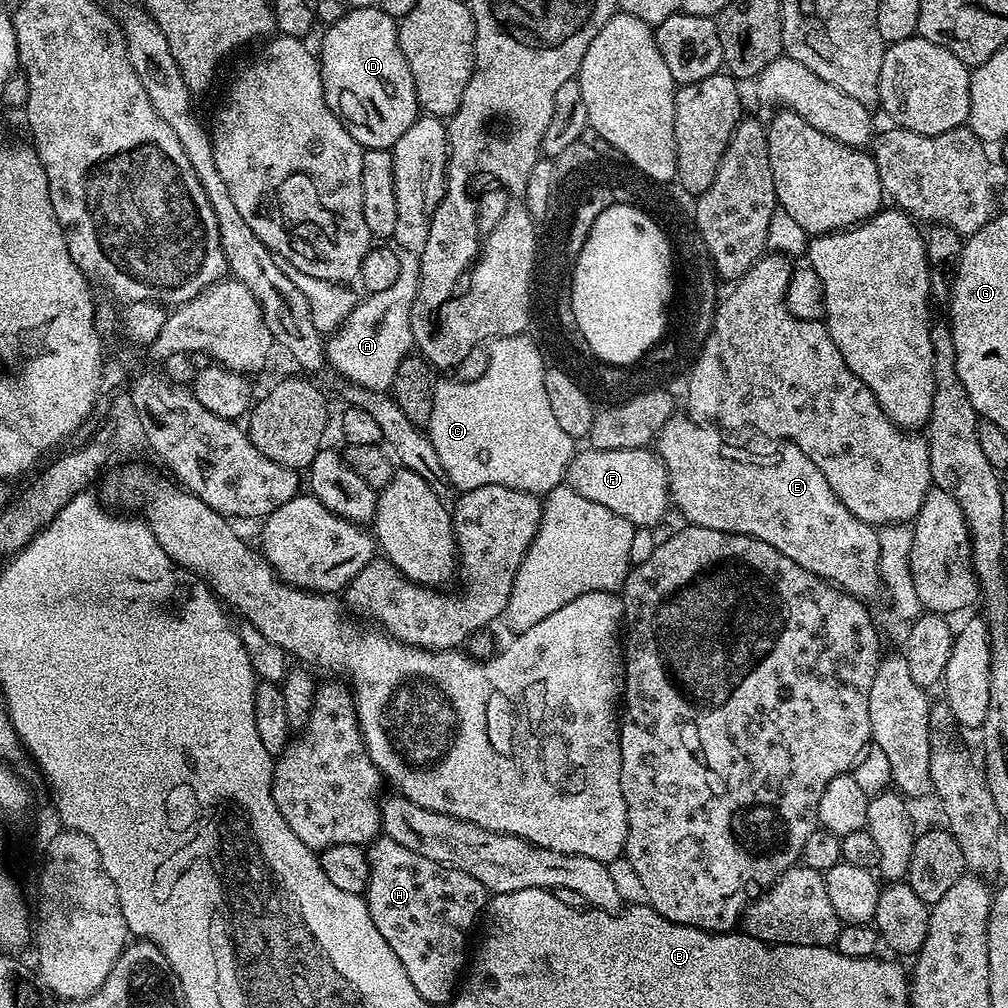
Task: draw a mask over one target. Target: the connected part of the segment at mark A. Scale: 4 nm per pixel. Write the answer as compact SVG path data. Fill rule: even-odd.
M391 284L385 290L369 293L366 298L366 301L353 308L340 330L325 341L325 359L354 385L387 391L400 362L411 353L415 343L412 308L416 292L412 284Z

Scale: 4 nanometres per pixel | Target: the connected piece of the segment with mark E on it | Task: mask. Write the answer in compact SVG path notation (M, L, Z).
M673 414L661 426L660 432L654 439L654 451L659 456L664 469L668 472L668 494L671 503L685 516L689 525L697 528L709 528L710 530L722 530L723 532L737 532L743 536L753 536L762 542L766 542L770 546L774 546L782 554L786 554L786 558L794 558L794 562L798 562L798 566L802 566L806 570L810 570L814 574L818 574L823 580L830 580L833 584L849 592L852 596L857 596L859 600L872 602L876 596L876 591L881 591L882 583L879 570L879 538L877 529L873 525L862 522L854 514L850 514L850 510L846 510L846 506L842 506L842 502L834 494L834 490L830 490L830 482L826 482L826 478L822 474L822 470L818 470L818 466L814 466L814 462L810 462L810 458L806 458L806 454L802 454L802 450L798 450L798 446L791 442L781 443L780 448L776 448L773 452L751 452L748 448L739 448L736 444L727 444L724 441L725 433L719 427L713 426L708 422L697 422L691 415Z

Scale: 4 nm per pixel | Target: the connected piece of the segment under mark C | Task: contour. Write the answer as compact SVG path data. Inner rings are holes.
M495 348L492 349L491 371L484 379L478 382L438 382L434 384L434 410L430 414L430 422L426 429L427 436L432 440L438 458L441 459L445 474L448 476L448 484L456 490L469 492L478 486L490 486L491 484L501 484L534 492L537 494L547 494L551 488L556 488L565 479L568 471L568 463L572 461L574 455L574 438L558 426L558 421L554 419L554 410L550 410L550 398L546 398L546 389L541 383L540 358L536 354L535 348Z

